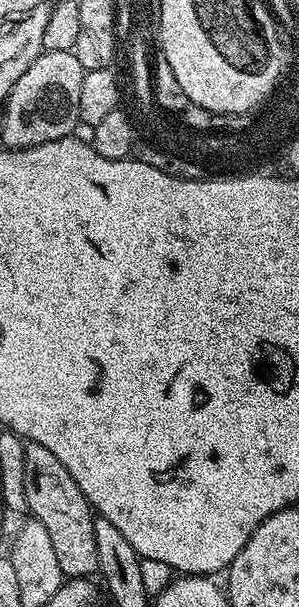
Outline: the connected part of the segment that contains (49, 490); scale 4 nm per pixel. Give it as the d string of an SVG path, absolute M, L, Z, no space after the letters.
M26 442L24 452L26 469L26 508L33 521L44 524L48 537L52 539L60 572L66 578L90 578L98 574L96 560L96 517L90 502L80 492L80 484L72 480L68 468L44 448L44 444Z

